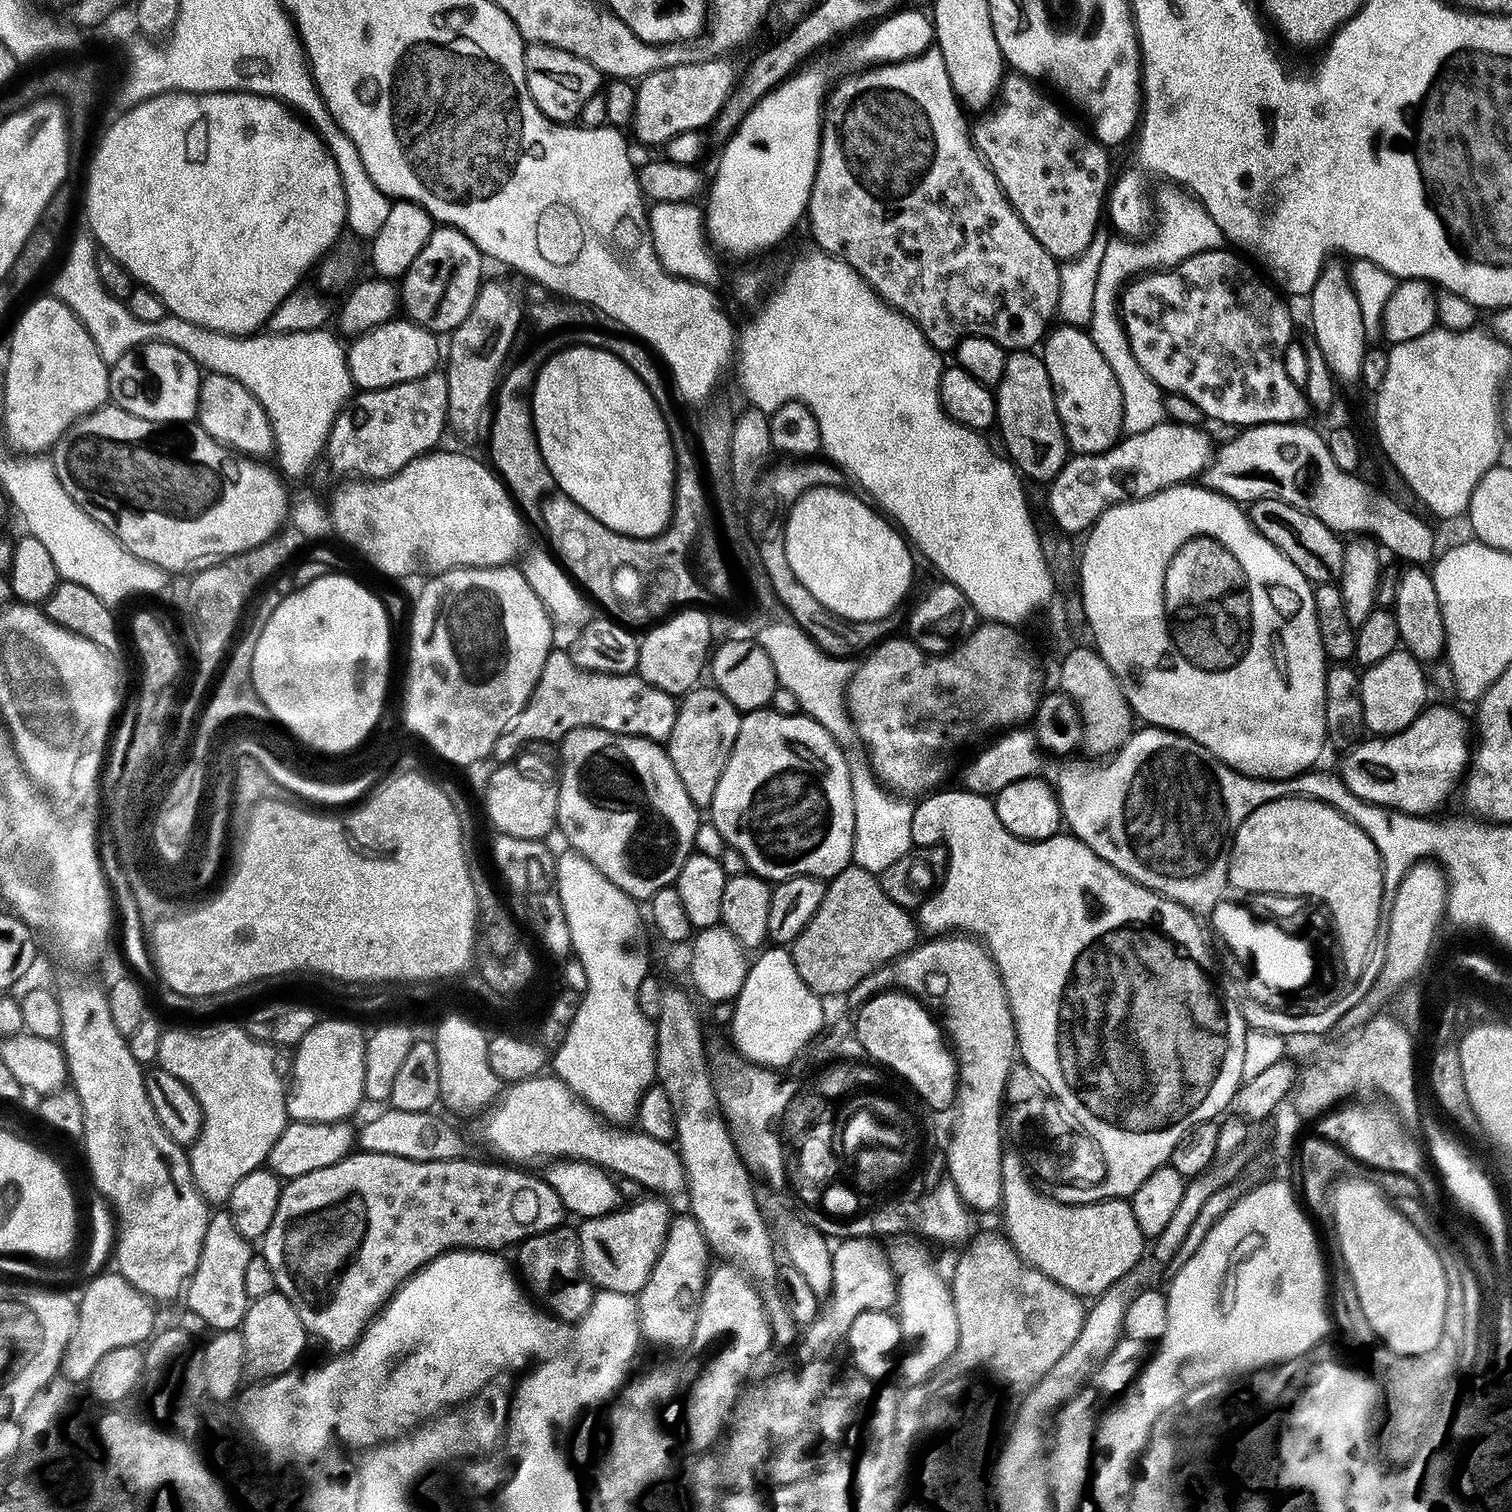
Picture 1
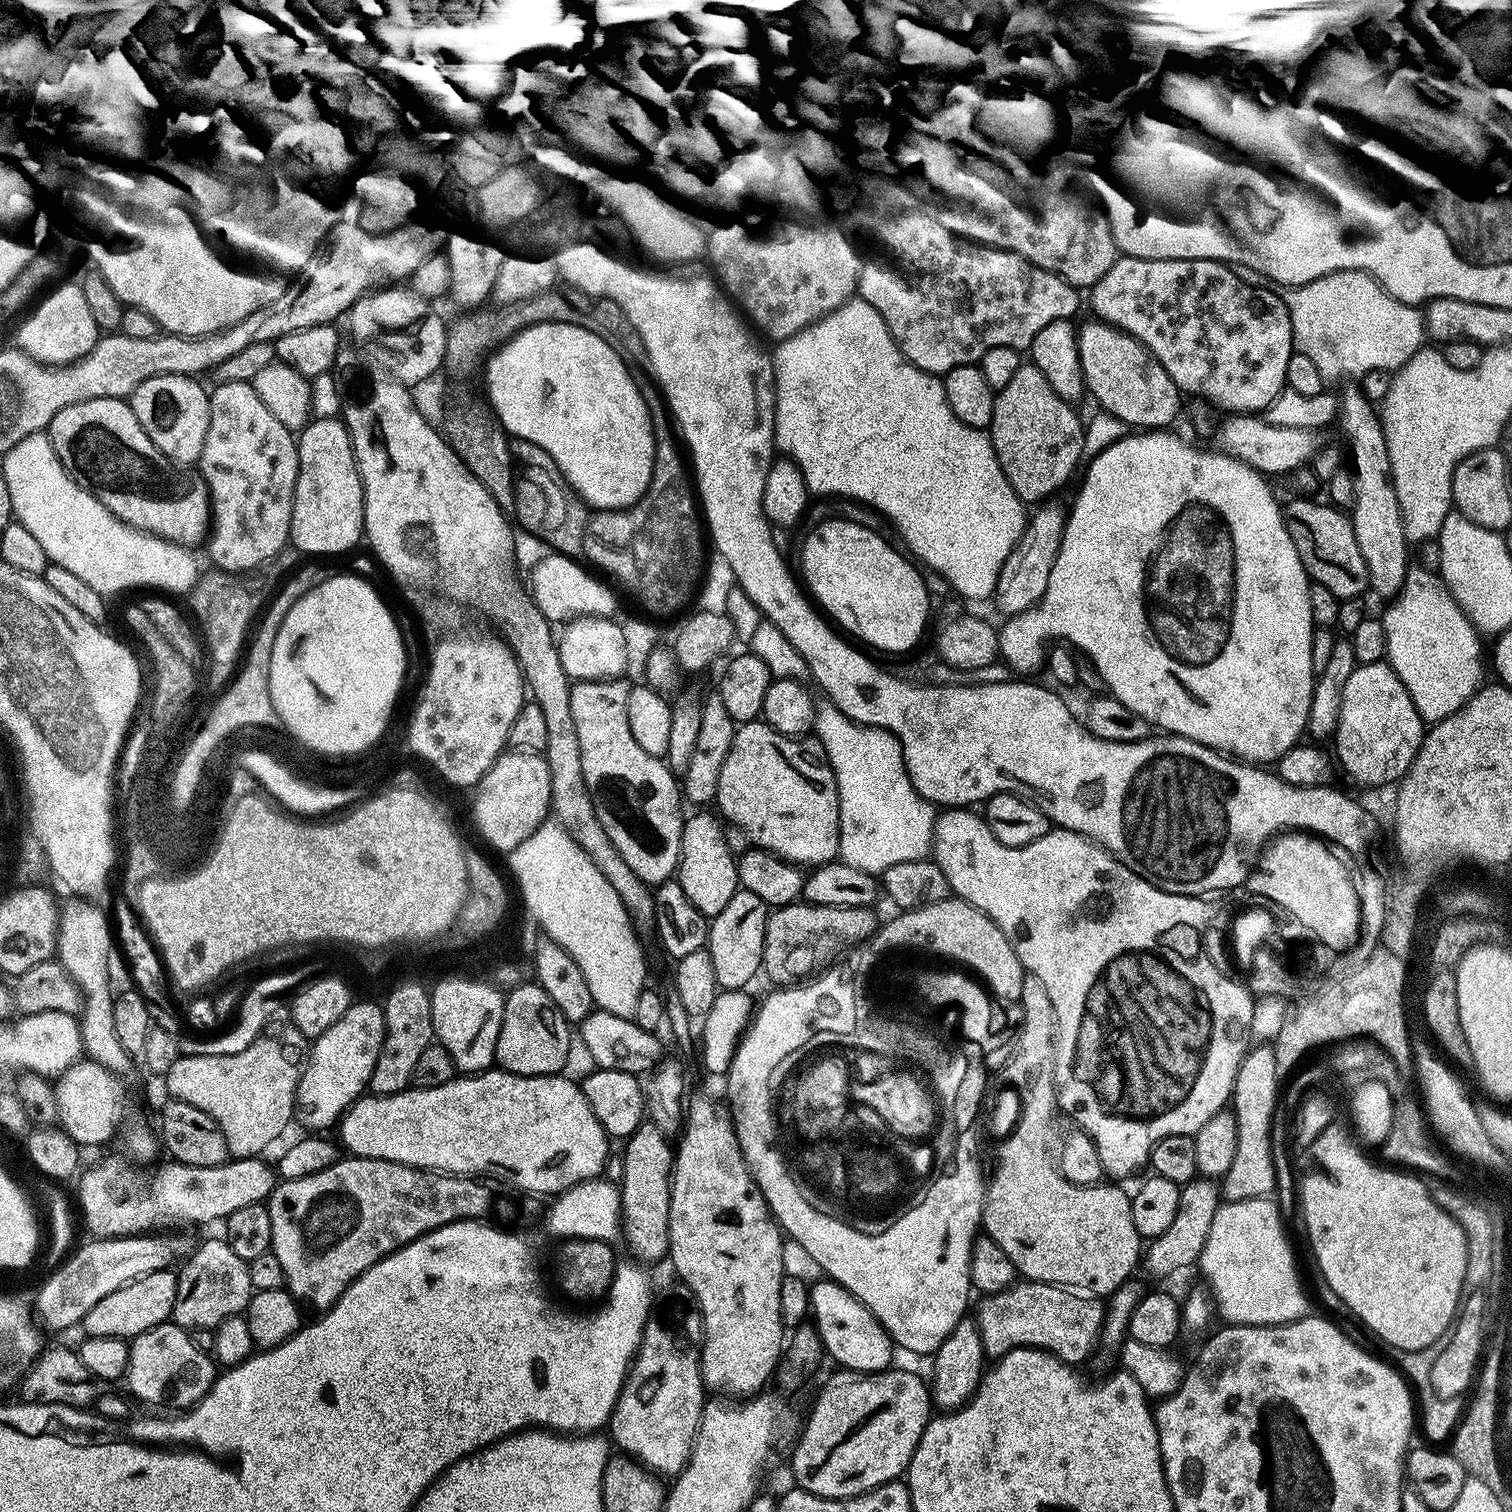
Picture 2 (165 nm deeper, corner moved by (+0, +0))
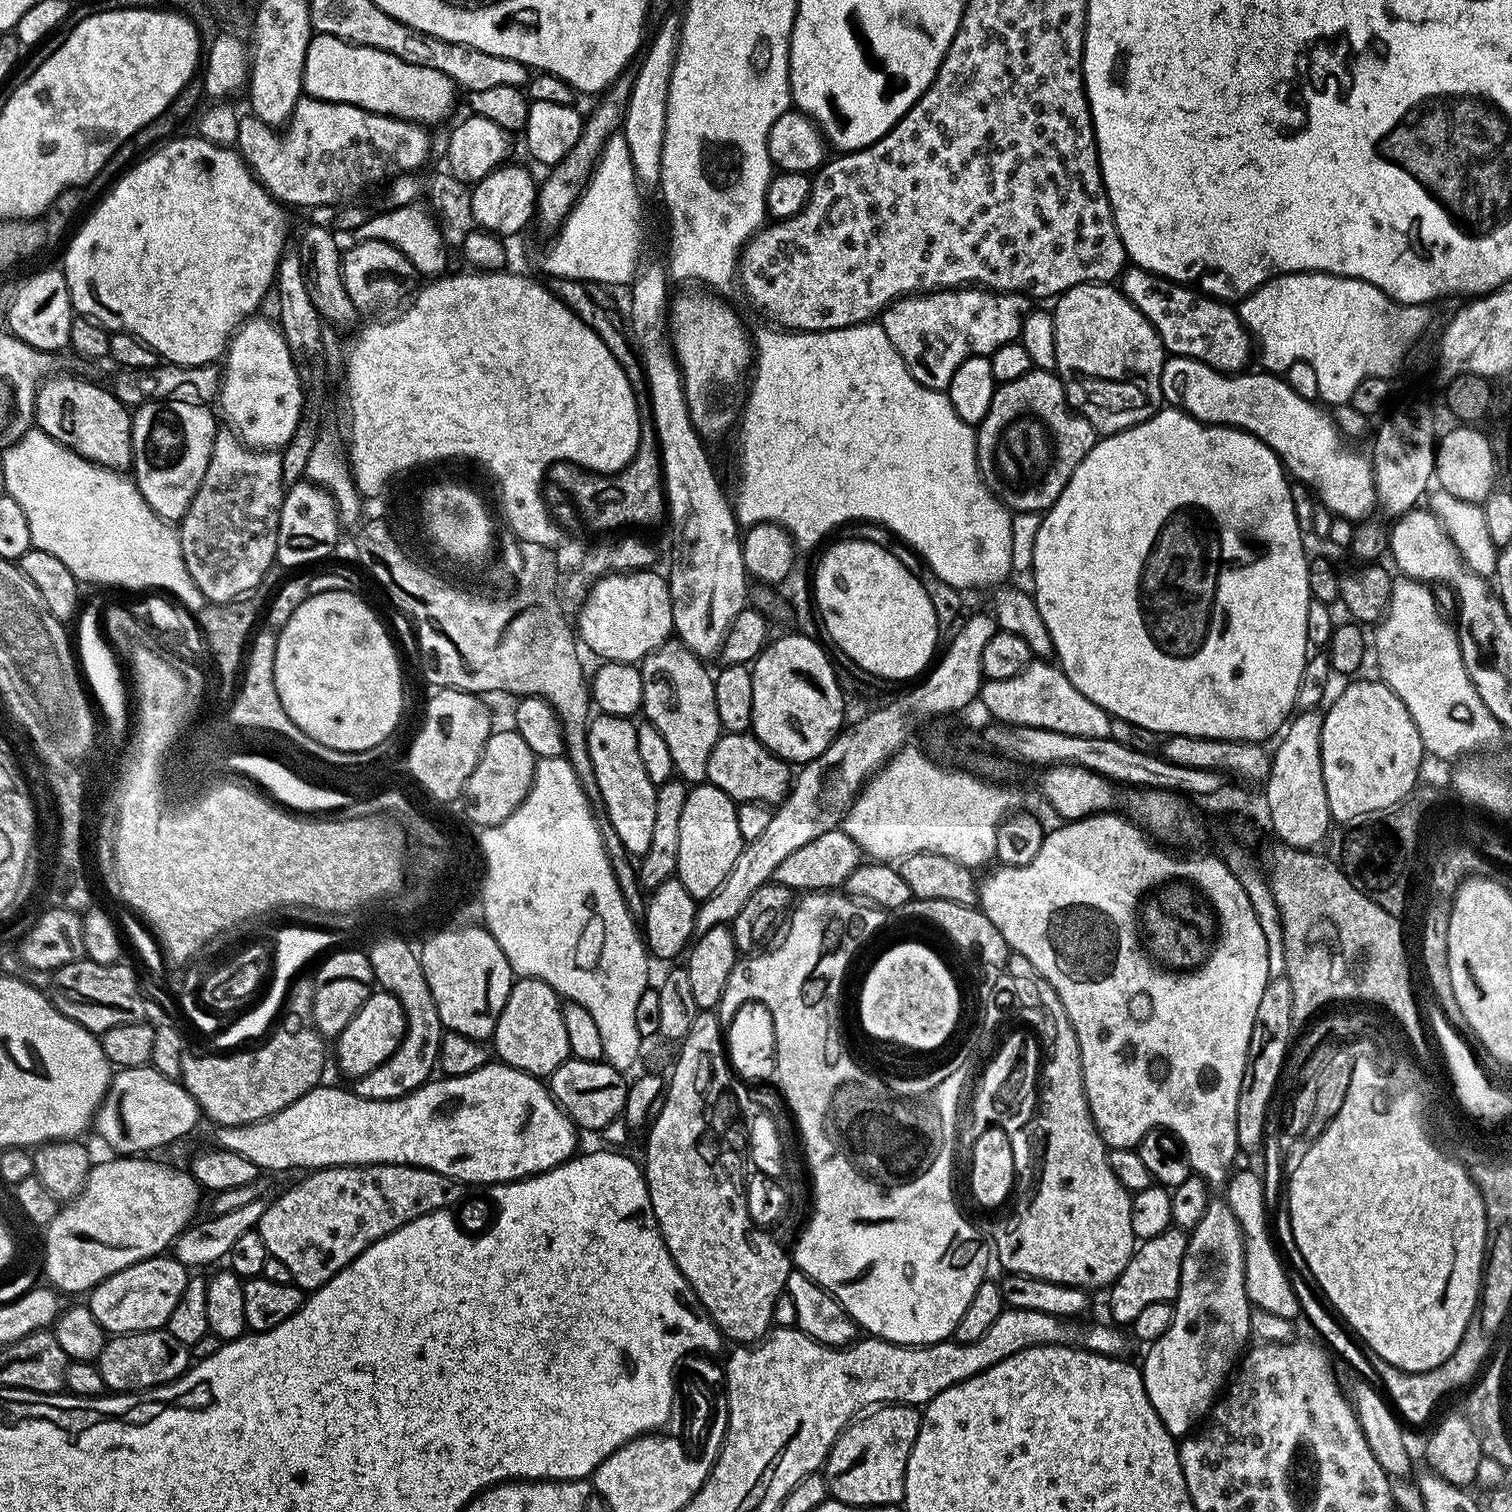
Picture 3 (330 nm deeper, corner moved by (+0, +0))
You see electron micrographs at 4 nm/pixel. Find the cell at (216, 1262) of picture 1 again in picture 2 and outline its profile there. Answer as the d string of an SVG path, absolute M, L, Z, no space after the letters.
M210 1238L202 1244L197 1243L187 1260L183 1261L176 1278L176 1297L170 1317L171 1323L179 1328L215 1329L226 1318L241 1315L252 1300L254 1291L250 1282L248 1261L238 1258L230 1250L227 1239Z

